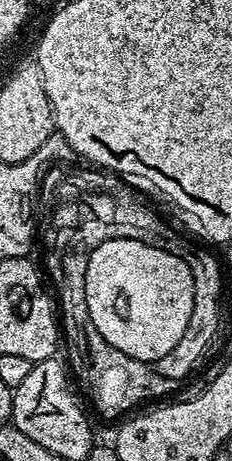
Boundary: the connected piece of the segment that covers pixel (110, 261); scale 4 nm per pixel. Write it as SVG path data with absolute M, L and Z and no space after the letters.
M123 237L104 241L88 257L84 288L92 325L96 325L108 344L142 363L154 365L165 355L172 353L180 337L184 337L184 329L188 329L188 321L192 317L194 282L188 265L179 255L155 247L149 241Z

